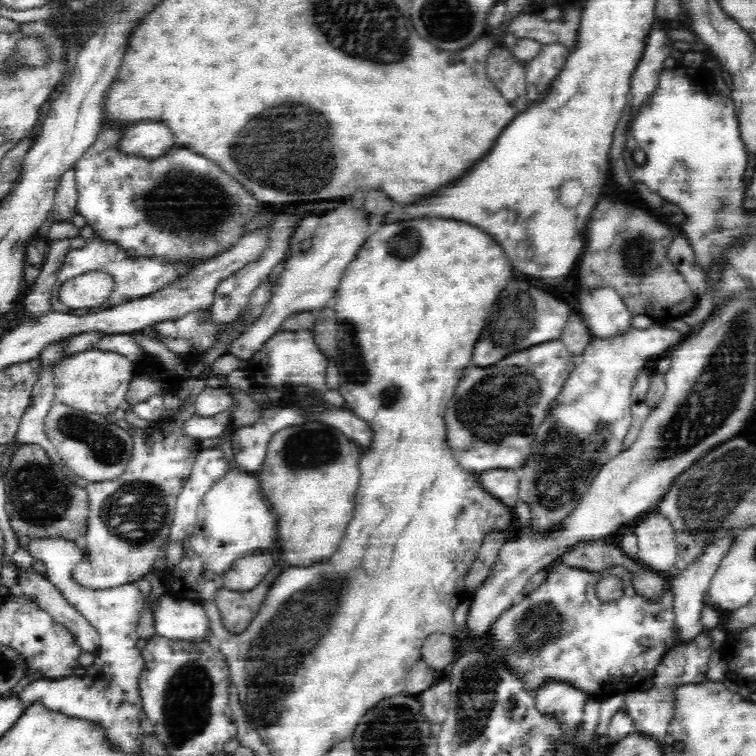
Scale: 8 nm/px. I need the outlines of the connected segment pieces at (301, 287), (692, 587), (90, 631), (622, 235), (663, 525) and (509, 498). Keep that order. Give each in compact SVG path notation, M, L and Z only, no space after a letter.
M344 204L320 217L317 231L311 238L310 248L288 258L273 288L270 288L270 300L266 310L260 314L254 325L230 342L227 353L249 362L255 352L278 332L285 318L304 311L317 314L326 304L332 302L345 268L354 261L360 244L364 244L364 239L368 236L368 215L366 210L354 210Z
M724 529L719 534L722 538L712 540L675 579L671 579L672 589L674 589L674 625L678 631L677 646L685 646L688 642L703 637L705 627L700 623L700 616L703 608L707 606L706 592L709 592L710 580L713 574L716 574L723 556L733 544L733 534L726 534Z
M17 569L17 591L32 602L38 603L46 613L66 627L75 638L75 642L84 652L96 654L100 648L98 631L86 620L74 606L64 598L62 591L52 581L35 570Z
M602 200L586 226L586 248L579 258L576 278L583 292L598 288L614 289L634 316L646 314L655 321L682 318L697 306L694 290L668 258L672 231L648 212L626 206L618 200Z
M652 512L634 531L638 544L636 560L653 571L668 573L677 559L675 531L670 520Z
M486 470L479 475L479 483L483 490L500 502L506 502L506 507L514 509L518 499L518 484L520 480L519 471L515 470Z

